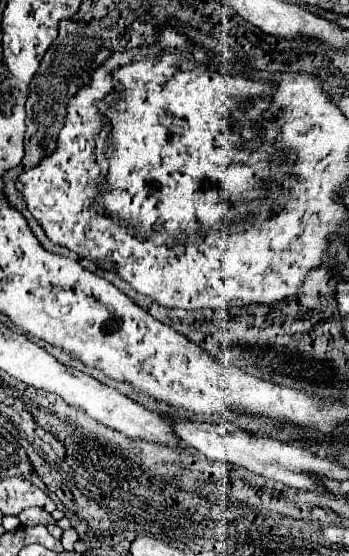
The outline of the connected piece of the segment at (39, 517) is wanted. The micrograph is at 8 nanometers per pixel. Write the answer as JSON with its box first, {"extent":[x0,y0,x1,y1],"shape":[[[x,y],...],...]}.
{"extent":[19,507,55,527],"shape":[[[29,507],[23,513],[19,513],[21,525],[25,527],[35,527],[35,525],[55,525],[55,519],[51,517],[51,513],[41,511],[39,507]]]}

